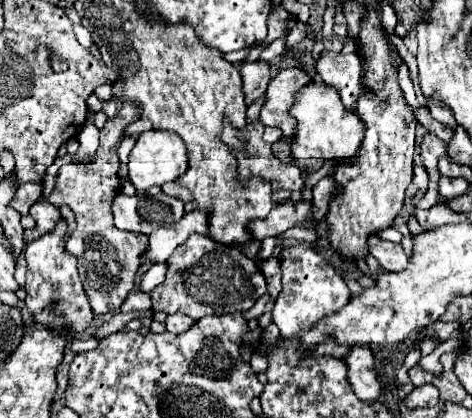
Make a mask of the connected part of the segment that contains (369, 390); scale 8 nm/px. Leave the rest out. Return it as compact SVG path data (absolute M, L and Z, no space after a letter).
M356 345L348 357L348 381L354 387L354 393L364 401L376 401L382 395L380 379L374 371L374 357L366 345Z

